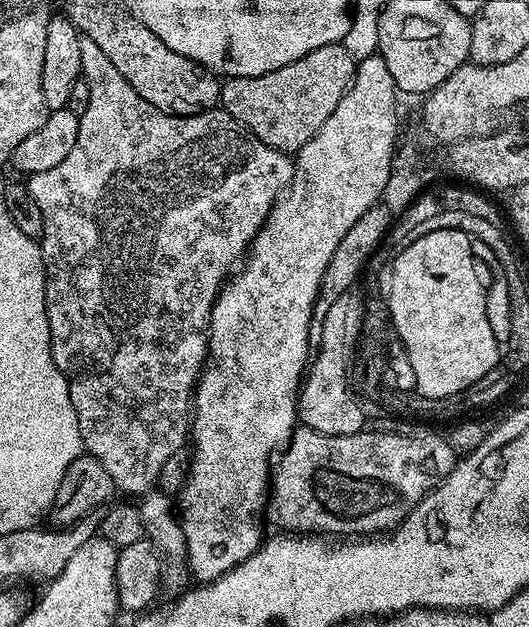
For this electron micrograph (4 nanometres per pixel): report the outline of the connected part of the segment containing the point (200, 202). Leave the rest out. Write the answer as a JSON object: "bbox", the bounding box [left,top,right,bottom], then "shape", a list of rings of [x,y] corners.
{"bbox":[28,37,294,600],"shape":[[[80,37],[80,68],[82,69],[82,77],[88,80],[88,108],[84,108],[84,112],[78,119],[78,135],[76,136],[76,144],[72,148],[72,152],[68,152],[68,156],[64,156],[64,160],[60,160],[60,164],[56,164],[56,168],[48,168],[48,172],[36,172],[29,175],[28,185],[32,192],[32,200],[36,200],[40,212],[44,216],[44,232],[40,239],[42,248],[42,259],[46,265],[46,315],[50,321],[50,347],[52,348],[52,356],[56,368],[60,368],[60,372],[68,380],[70,385],[70,395],[72,396],[72,408],[76,408],[76,416],[80,424],[80,436],[85,453],[91,454],[96,460],[100,460],[100,464],[104,464],[104,472],[108,472],[108,476],[112,476],[115,487],[119,491],[122,490],[126,494],[146,494],[151,489],[151,494],[146,494],[140,501],[138,511],[140,512],[140,520],[144,520],[144,537],[146,541],[154,545],[154,550],[158,554],[158,567],[162,569],[162,577],[160,579],[160,590],[163,595],[167,594],[167,599],[173,600],[187,589],[188,583],[188,567],[186,565],[186,541],[184,540],[184,532],[182,531],[181,521],[176,513],[175,503],[172,501],[171,495],[163,494],[162,491],[155,488],[162,469],[168,462],[169,458],[179,453],[182,445],[187,445],[188,435],[190,432],[190,423],[192,421],[192,403],[194,401],[194,388],[198,384],[198,376],[202,372],[203,366],[206,365],[206,356],[208,353],[208,339],[210,337],[210,313],[214,307],[214,301],[218,299],[219,292],[222,291],[222,284],[230,277],[232,271],[245,259],[254,238],[260,232],[260,228],[266,222],[266,218],[270,215],[270,209],[274,207],[274,203],[282,197],[284,191],[289,187],[291,180],[294,178],[294,163],[291,155],[284,150],[277,150],[268,144],[264,144],[255,134],[251,134],[246,127],[221,108],[206,110],[202,114],[193,114],[192,116],[176,116],[168,112],[160,112],[160,108],[152,108],[152,104],[148,104],[148,100],[144,100],[144,96],[140,96],[140,92],[136,92],[136,88],[132,88],[132,84],[128,84],[128,80],[124,80],[124,76],[120,76],[118,71],[112,64],[112,60],[108,60],[108,56],[104,56],[103,50],[95,44],[94,41]]]}

